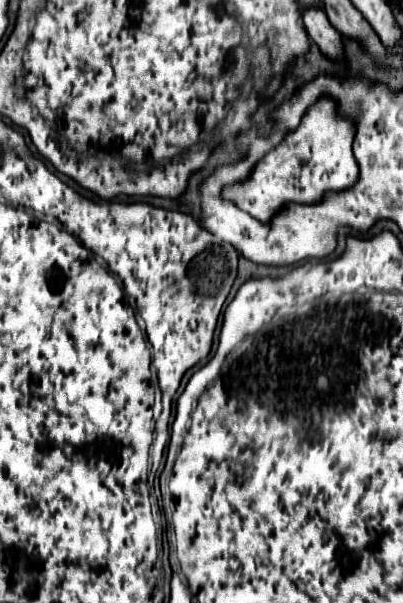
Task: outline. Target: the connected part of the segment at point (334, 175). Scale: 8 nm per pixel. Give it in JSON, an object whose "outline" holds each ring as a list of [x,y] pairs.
{"outline":[[[323,95],[307,107],[299,127],[289,131],[277,149],[259,159],[247,179],[225,185],[221,197],[257,221],[269,223],[289,203],[317,205],[327,193],[347,191],[359,181],[359,165],[351,151],[355,131],[357,121],[341,113],[339,103],[331,95]]]}

